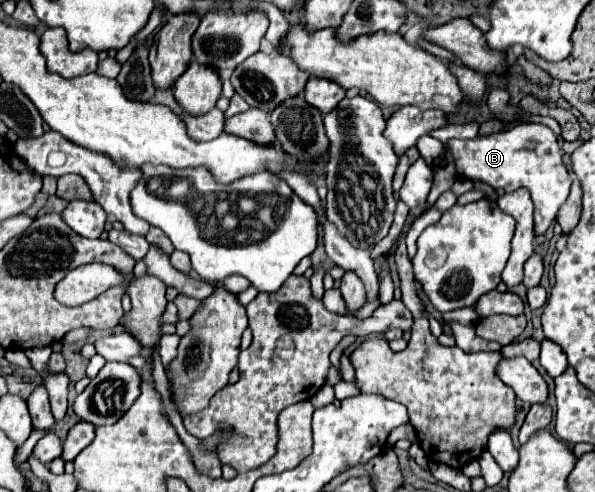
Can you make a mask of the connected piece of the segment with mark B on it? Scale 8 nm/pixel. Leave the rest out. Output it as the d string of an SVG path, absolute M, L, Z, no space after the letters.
M522 121L488 137L474 137L468 141L452 139L448 143L448 149L454 155L456 171L460 177L484 181L494 189L504 189L506 193L512 193L520 187L528 189L536 211L534 213L536 235L544 235L548 227L556 221L556 213L570 193L572 179L562 163L560 145L552 129L540 123Z

